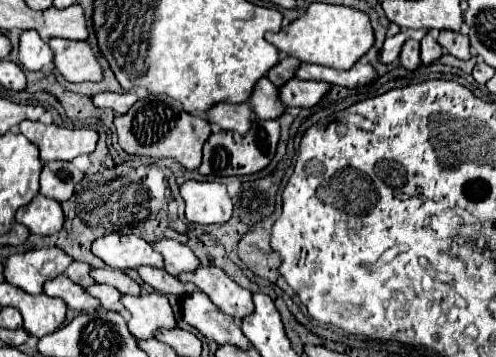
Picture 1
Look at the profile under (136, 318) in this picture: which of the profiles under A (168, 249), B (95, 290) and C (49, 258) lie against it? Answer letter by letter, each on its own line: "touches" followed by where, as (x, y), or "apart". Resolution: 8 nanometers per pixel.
A: apart
B: touches (121, 303)
C: apart

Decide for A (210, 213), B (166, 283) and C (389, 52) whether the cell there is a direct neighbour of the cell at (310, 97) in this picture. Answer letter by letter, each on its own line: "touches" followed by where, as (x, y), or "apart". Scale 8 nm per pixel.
A: apart
B: apart
C: apart

